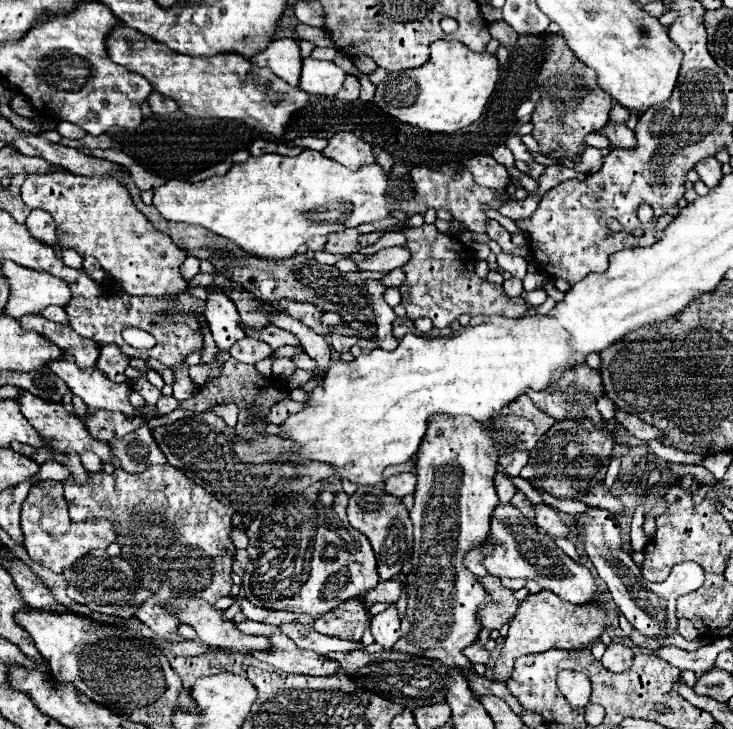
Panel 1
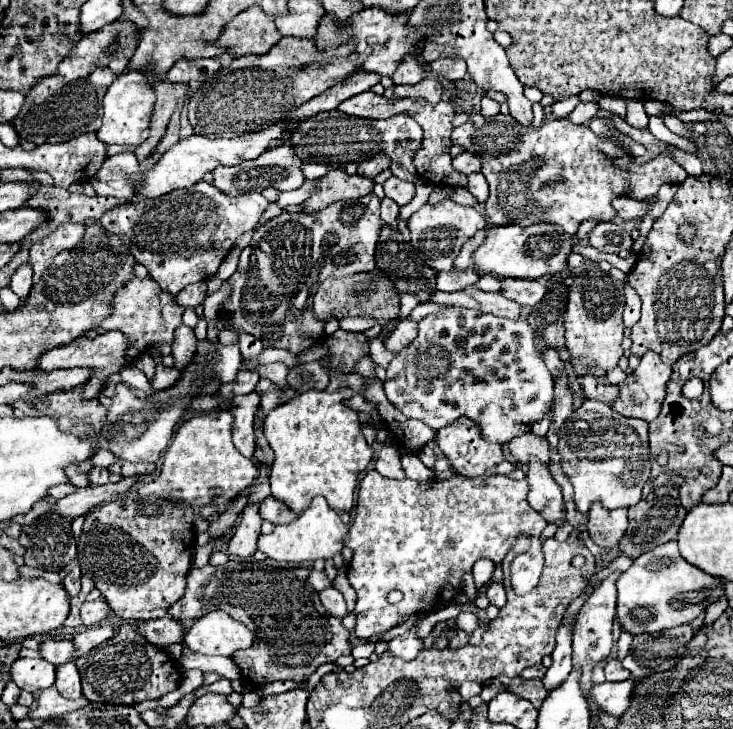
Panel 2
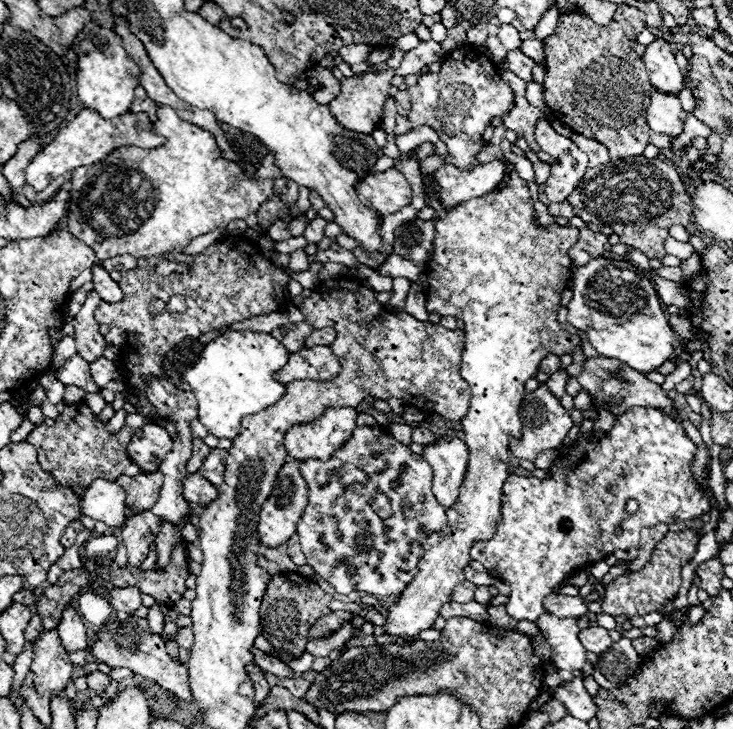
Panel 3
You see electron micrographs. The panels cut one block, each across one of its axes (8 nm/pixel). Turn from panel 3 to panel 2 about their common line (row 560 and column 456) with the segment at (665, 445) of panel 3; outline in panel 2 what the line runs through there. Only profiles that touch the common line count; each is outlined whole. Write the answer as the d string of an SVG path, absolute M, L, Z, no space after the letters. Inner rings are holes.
M370 470L366 472L364 480L360 482L360 488L358 488L358 504L356 504L356 518L354 518L354 524L350 526L346 538L344 538L344 546L348 546L354 556L352 556L352 562L348 564L348 572L346 572L346 578L350 582L350 586L356 590L358 594L358 602L356 602L356 628L354 628L354 634L360 638L360 640L368 640L372 634L384 634L386 630L390 630L398 618L410 618L414 614L426 614L426 612L432 612L436 610L440 604L452 604L456 600L456 596L460 594L460 588L462 588L462 576L466 572L472 570L474 562L481 558L488 558L494 562L494 564L500 564L506 556L506 552L514 546L516 538L518 536L530 536L532 540L538 540L540 538L540 532L546 528L546 520L542 518L542 514L538 514L534 508L530 508L528 500L526 500L526 494L528 494L528 484L526 480L510 480L508 476L484 476L484 478L462 478L462 476L456 476L456 478L450 478L450 480L428 480L428 482L414 482L414 480L390 480L390 478L384 478L380 476L376 470ZM392 590L400 590L404 594L404 598L398 602L398 604L390 604L386 600L388 592Z

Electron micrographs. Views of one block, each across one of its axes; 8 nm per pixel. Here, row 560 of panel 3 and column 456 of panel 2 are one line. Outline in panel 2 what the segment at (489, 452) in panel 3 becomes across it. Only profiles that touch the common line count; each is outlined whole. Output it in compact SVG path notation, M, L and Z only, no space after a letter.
M468 418L454 420L452 424L438 430L436 432L436 442L438 442L438 448L442 450L442 454L454 464L454 470L460 472L466 478L492 476L492 474L510 474L514 470L514 464L504 458L500 444L486 442L482 438L482 434L478 432L478 424L474 424Z

